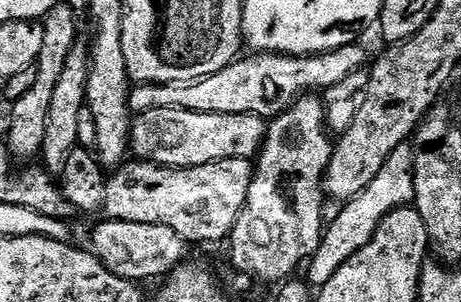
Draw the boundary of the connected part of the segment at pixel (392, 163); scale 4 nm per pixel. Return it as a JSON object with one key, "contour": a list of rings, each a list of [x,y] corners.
{"contour":[[[404,143],[396,146],[396,150],[392,150],[392,154],[388,154],[388,162],[384,162],[380,174],[376,174],[376,178],[372,178],[368,190],[364,190],[356,198],[345,201],[341,205],[342,213],[331,224],[329,221],[328,227],[322,233],[322,241],[316,254],[311,256],[308,261],[309,283],[314,286],[326,284],[328,278],[332,278],[332,274],[336,274],[336,270],[340,270],[340,266],[344,266],[344,262],[348,262],[348,258],[352,258],[352,254],[364,250],[364,246],[368,246],[368,242],[372,242],[380,222],[384,222],[384,218],[388,218],[388,214],[392,214],[398,208],[413,205],[413,203],[414,150],[409,143]]]}

